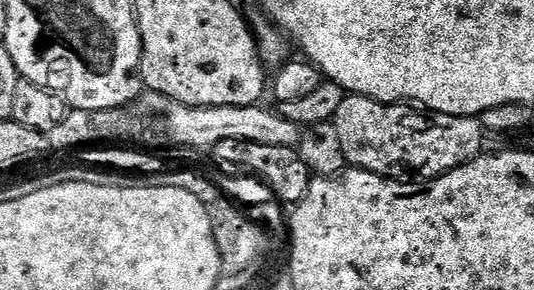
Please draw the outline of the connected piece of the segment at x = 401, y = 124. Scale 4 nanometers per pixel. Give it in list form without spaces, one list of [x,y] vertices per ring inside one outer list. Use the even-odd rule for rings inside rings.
[[[346,93],[332,124],[335,131],[339,132],[346,163],[359,170],[382,174],[384,178],[438,178],[440,174],[446,174],[449,170],[470,162],[483,150],[480,117],[464,118],[422,112],[409,104],[376,102],[358,94]]]

